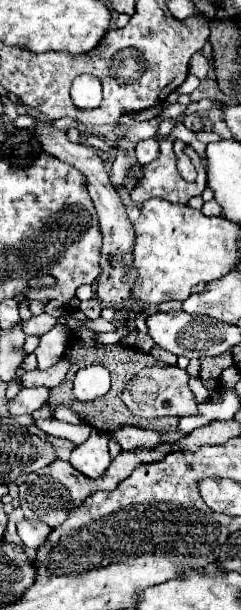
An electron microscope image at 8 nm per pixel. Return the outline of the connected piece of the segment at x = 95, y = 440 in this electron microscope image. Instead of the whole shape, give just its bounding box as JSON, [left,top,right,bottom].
[69,430,111,478]

